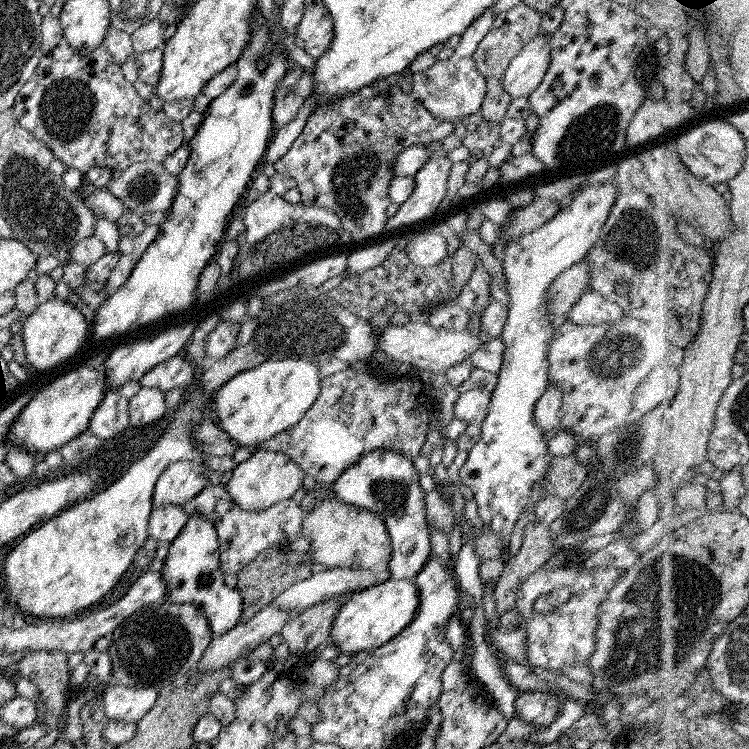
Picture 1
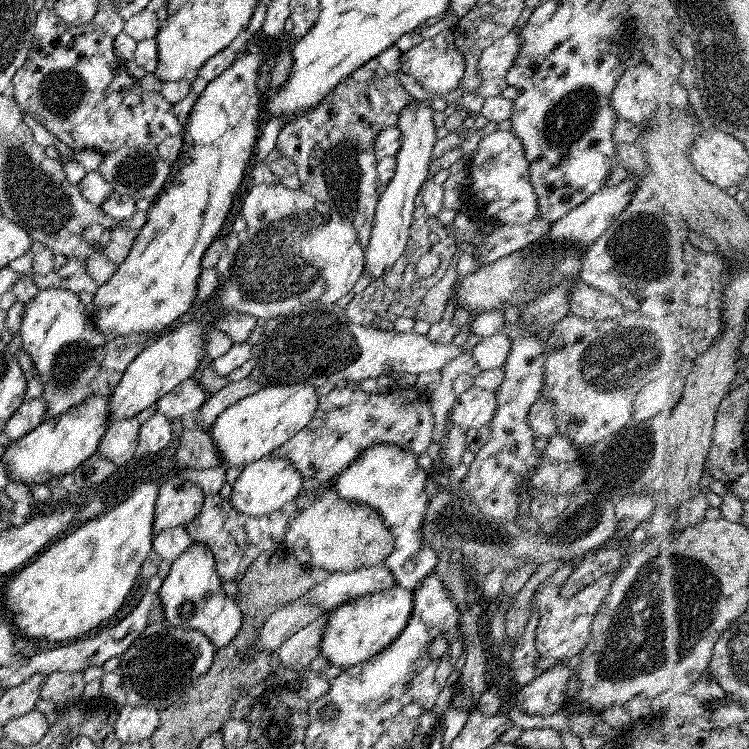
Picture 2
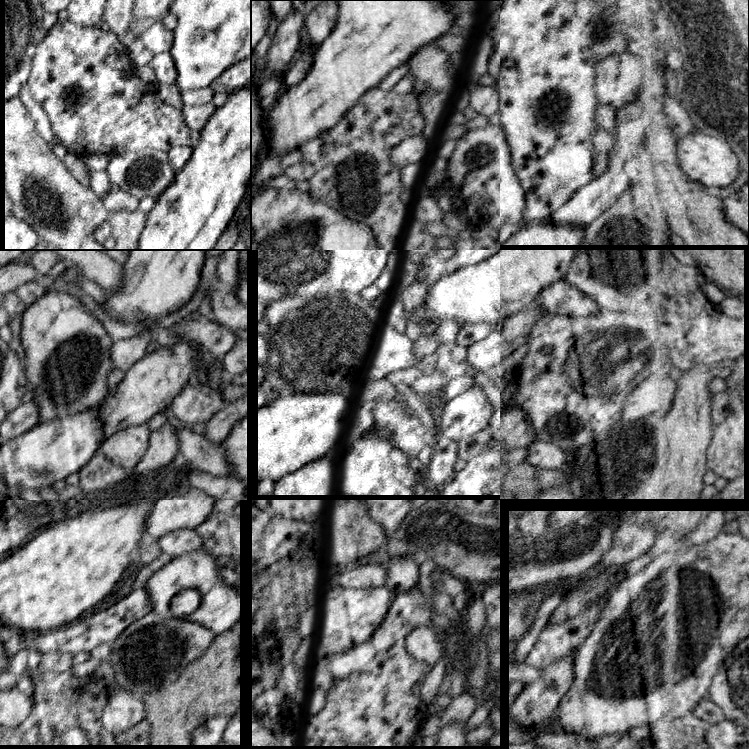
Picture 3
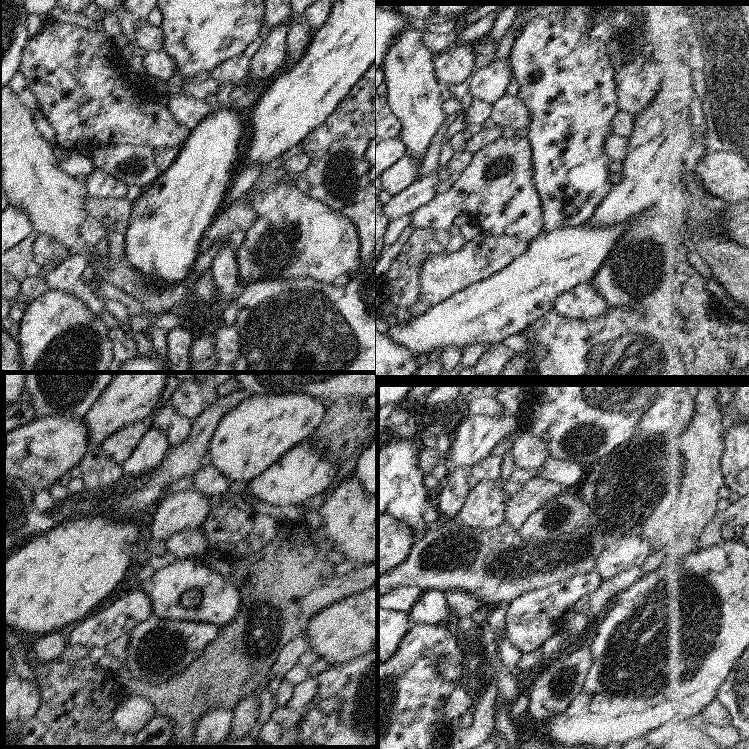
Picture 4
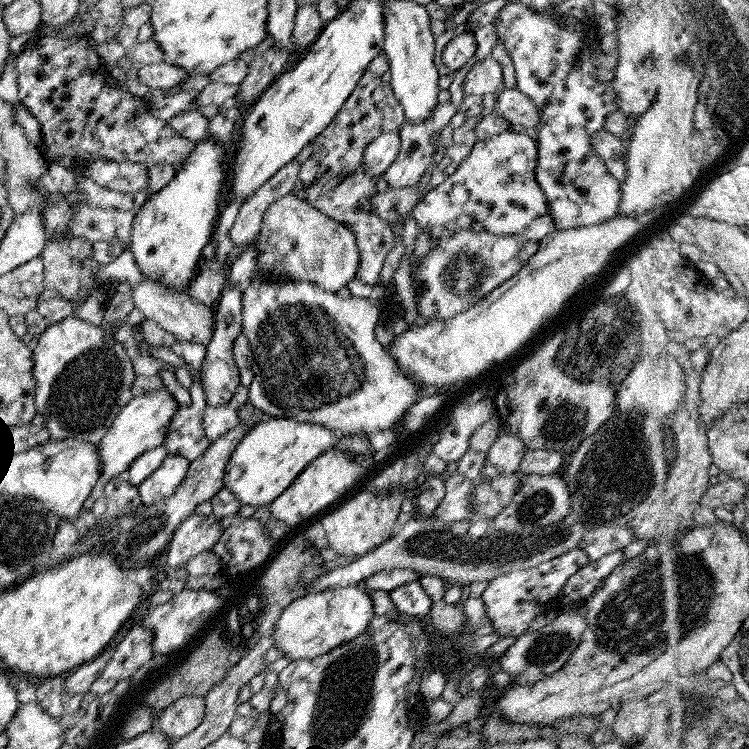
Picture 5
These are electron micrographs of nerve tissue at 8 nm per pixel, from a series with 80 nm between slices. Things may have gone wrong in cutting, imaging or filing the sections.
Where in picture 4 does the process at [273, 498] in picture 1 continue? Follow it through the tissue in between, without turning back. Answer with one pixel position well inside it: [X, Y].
[302, 473]

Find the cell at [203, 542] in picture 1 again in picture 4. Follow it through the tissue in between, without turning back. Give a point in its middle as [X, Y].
[221, 601]

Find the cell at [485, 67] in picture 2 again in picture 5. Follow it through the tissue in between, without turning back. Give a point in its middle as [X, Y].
[487, 77]

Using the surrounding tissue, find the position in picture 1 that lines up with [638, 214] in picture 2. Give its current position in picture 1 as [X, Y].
[630, 208]

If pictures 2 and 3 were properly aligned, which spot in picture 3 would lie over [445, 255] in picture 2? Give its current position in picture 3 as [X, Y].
[440, 250]

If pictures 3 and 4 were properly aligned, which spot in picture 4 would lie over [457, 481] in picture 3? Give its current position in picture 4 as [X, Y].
[470, 501]

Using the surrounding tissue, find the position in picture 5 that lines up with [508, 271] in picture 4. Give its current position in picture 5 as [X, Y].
[520, 275]

